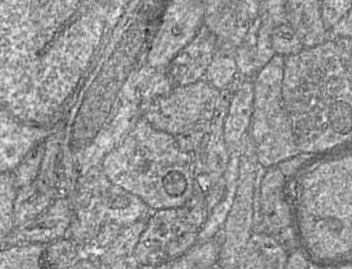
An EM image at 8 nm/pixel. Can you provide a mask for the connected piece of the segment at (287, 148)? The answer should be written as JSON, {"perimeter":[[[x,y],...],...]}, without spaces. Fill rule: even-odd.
{"perimeter":[[[275,54],[254,77],[254,99],[249,133],[255,143],[261,171],[277,166],[301,153],[295,143],[291,125],[282,106],[282,80],[285,56]]]}

